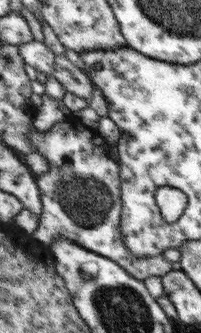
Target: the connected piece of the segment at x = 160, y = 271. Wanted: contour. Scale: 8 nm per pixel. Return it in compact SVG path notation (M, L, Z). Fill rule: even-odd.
M57 121L49 131L39 131L31 127L29 143L35 148L35 152L44 155L49 162L49 171L37 176L37 183L40 185L42 214L39 217L40 223L32 233L32 237L43 245L50 246L55 238L67 238L72 242L87 248L89 251L97 252L99 255L107 256L116 261L138 280L145 280L152 276L161 277L168 274L173 267L171 262L165 261L161 254L150 258L140 258L133 255L124 244L120 221L122 221L121 201L121 179L119 179L119 165L107 157L107 143L101 135L97 135L91 129L81 125L79 121Z

